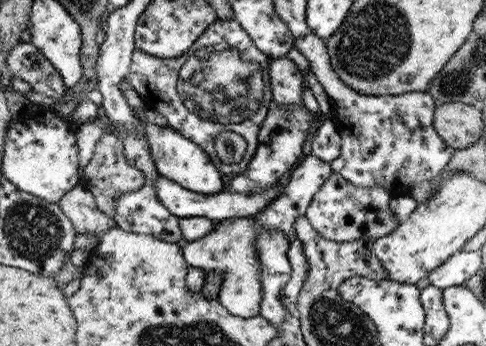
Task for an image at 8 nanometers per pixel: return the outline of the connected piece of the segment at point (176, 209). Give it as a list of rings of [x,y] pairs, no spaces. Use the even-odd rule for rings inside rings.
[[[157,172],[157,177],[155,177],[155,179],[157,196],[161,204],[163,204],[171,214],[183,218],[205,217],[215,221],[222,221],[223,219],[230,218],[253,219],[258,210],[261,210],[263,206],[268,206],[267,204],[270,202],[272,203],[282,193],[282,190],[284,190],[283,186],[281,186],[281,182],[277,181],[272,187],[256,193],[221,191],[214,195],[202,195],[183,188],[175,181],[159,175],[159,172]]]

